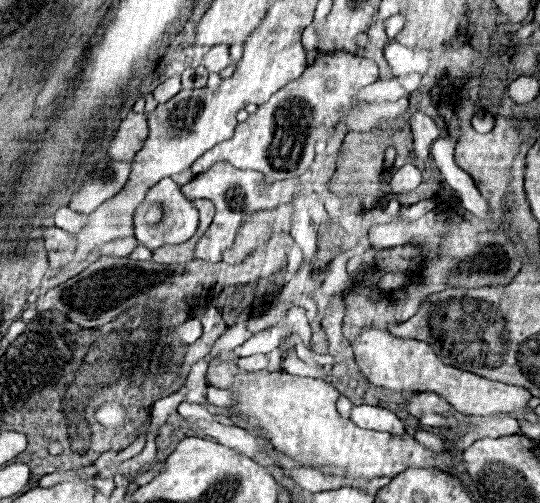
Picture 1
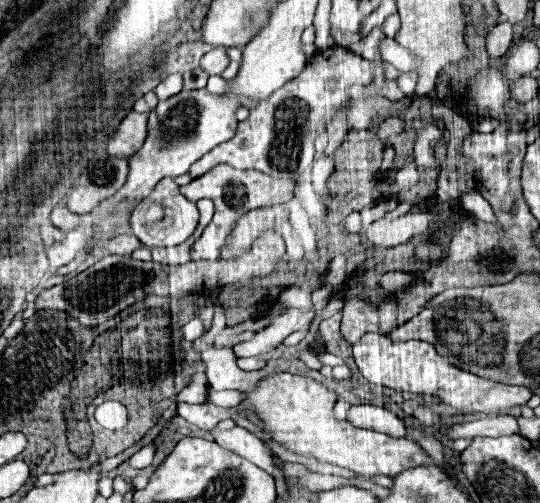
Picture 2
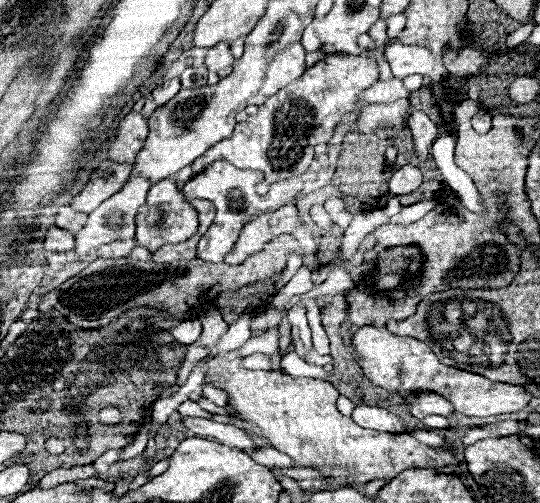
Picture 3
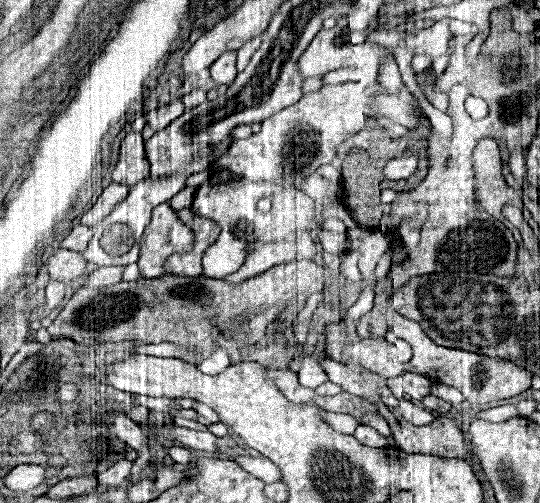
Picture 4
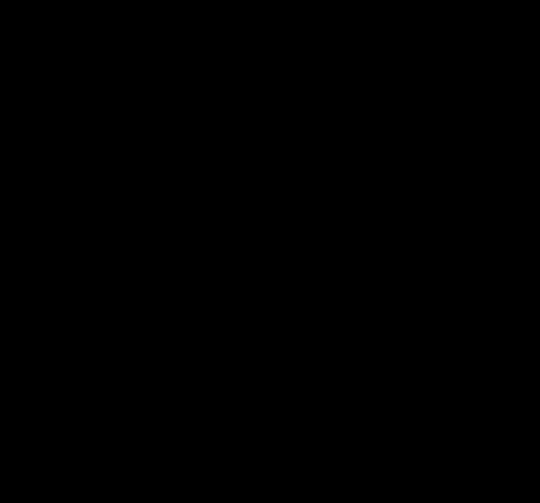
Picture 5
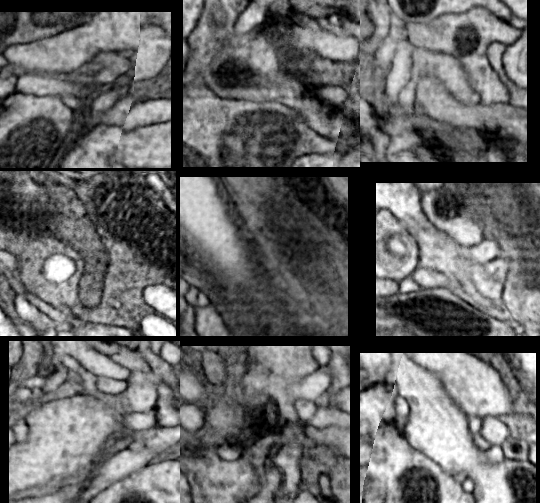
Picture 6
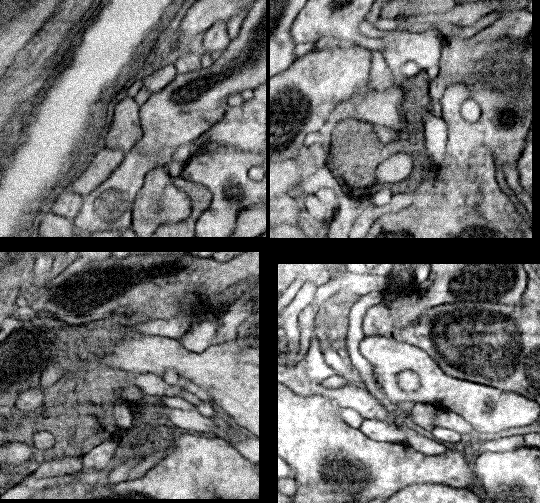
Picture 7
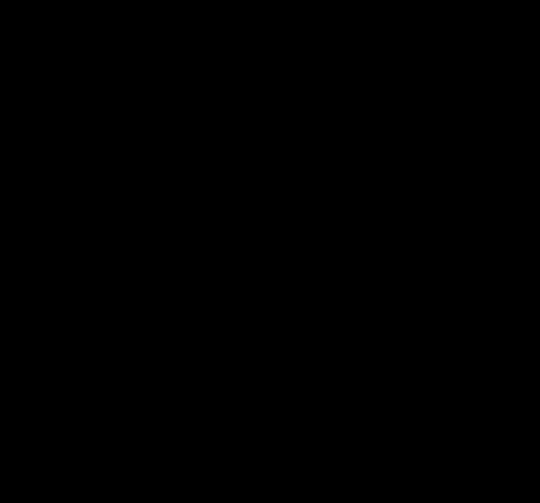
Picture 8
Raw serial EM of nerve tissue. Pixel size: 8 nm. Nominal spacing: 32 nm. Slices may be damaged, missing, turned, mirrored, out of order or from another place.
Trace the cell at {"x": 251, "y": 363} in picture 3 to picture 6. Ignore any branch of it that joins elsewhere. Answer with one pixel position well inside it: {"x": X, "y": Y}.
{"x": 110, "y": 387}

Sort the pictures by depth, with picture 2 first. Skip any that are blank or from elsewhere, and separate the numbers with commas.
2, 6, 1, 3, 7, 4

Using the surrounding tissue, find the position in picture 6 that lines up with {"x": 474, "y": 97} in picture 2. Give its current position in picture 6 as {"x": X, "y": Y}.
{"x": 239, "y": 425}

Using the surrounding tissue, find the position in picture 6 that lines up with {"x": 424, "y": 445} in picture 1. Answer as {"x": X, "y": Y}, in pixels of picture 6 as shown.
{"x": 110, "y": 103}

